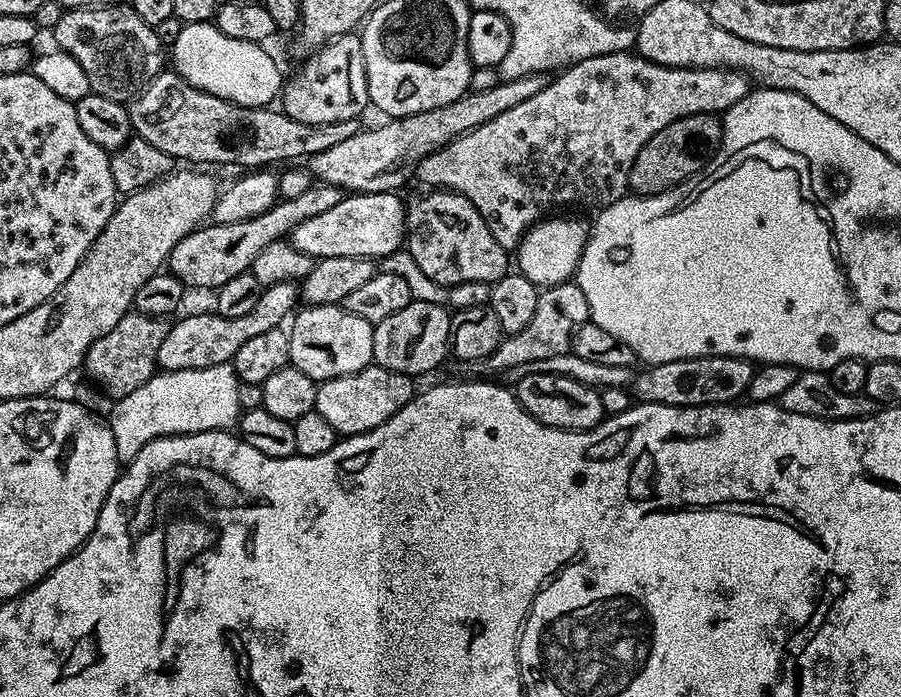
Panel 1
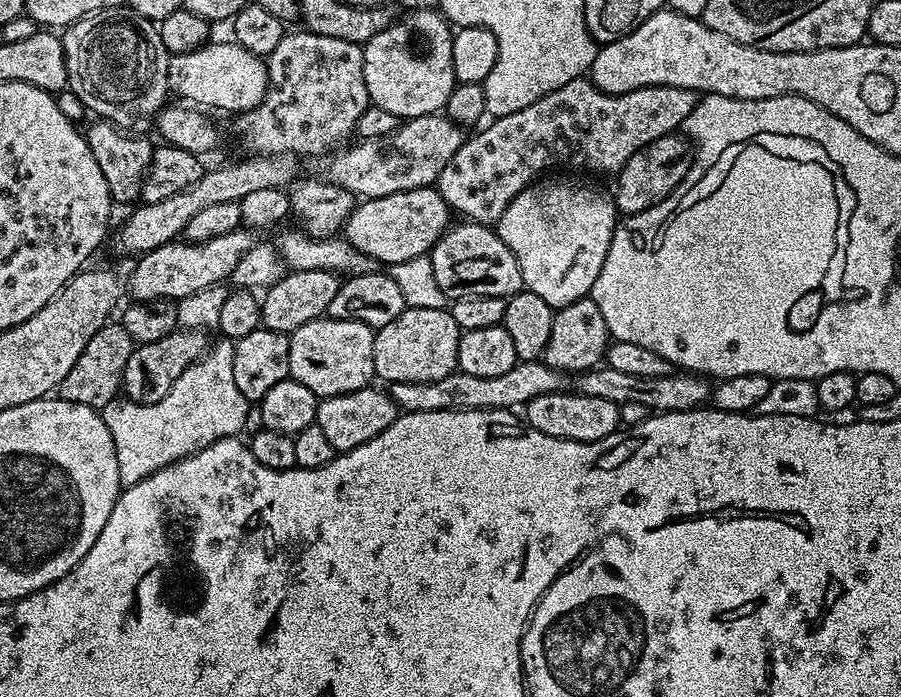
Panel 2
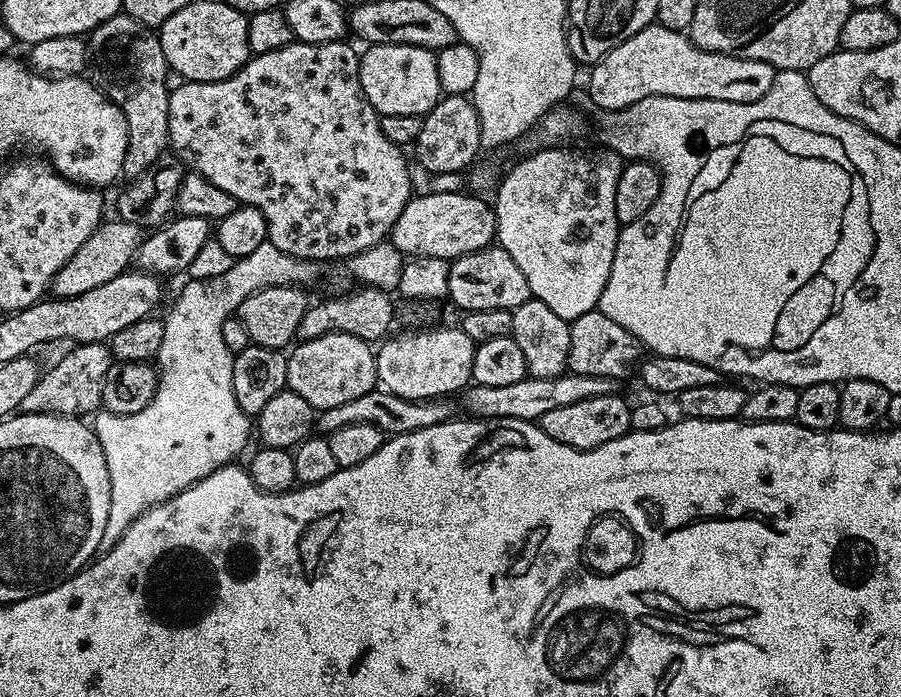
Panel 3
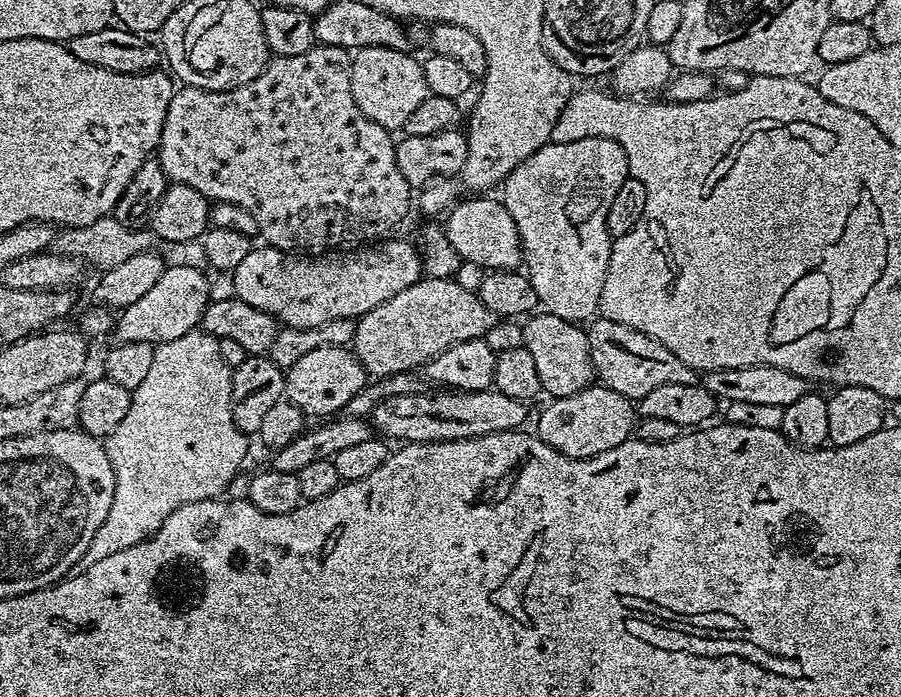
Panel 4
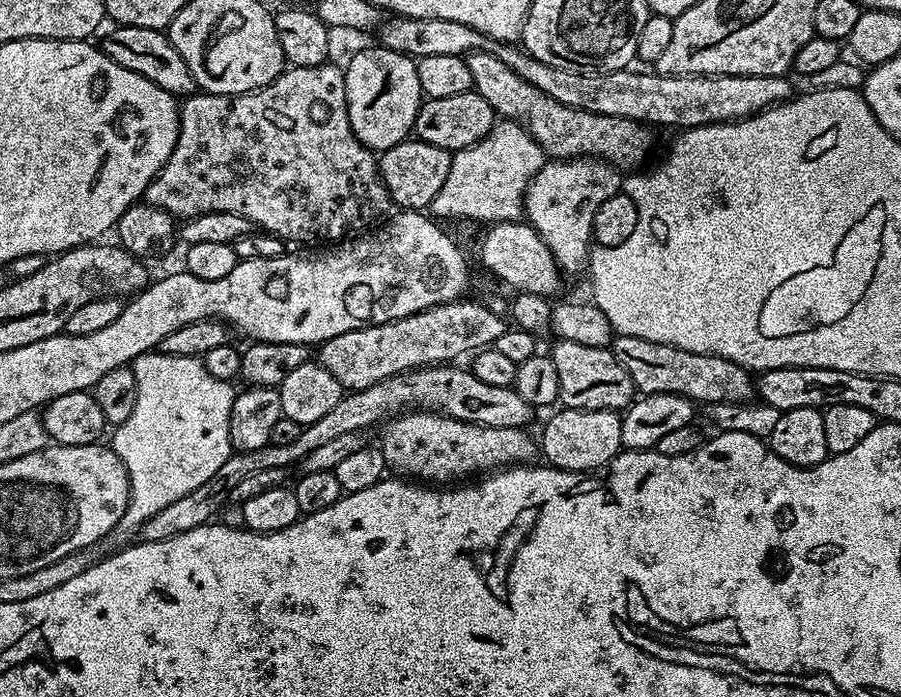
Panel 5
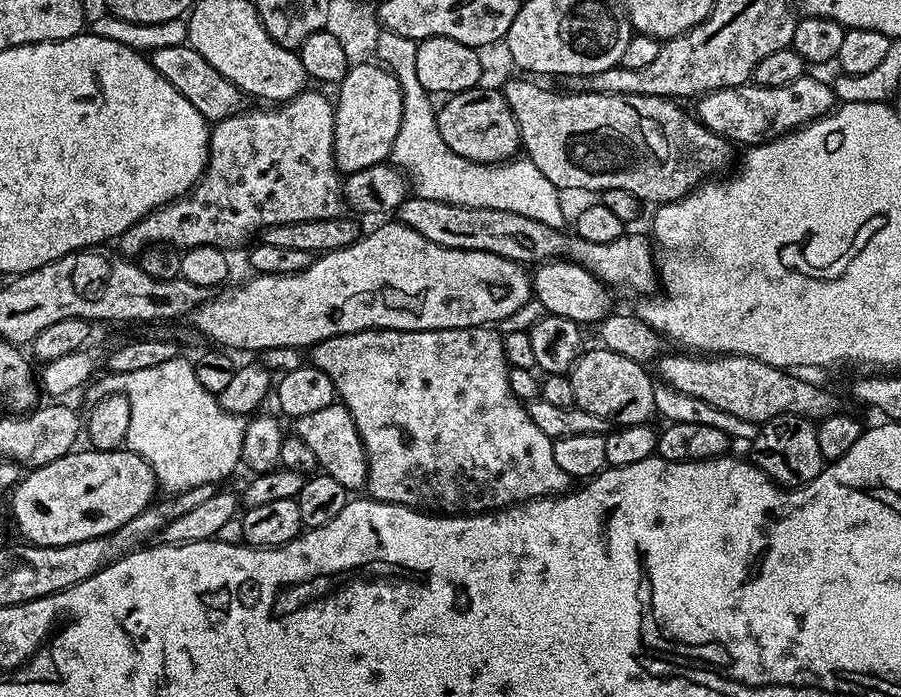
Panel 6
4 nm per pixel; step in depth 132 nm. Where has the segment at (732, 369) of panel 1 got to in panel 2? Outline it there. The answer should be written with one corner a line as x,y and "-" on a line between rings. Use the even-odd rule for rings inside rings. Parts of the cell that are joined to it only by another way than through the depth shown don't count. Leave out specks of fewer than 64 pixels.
607,366
589,368
575,377
575,391
590,398
606,398
606,402
622,404
638,402
649,408
652,414
662,412
689,412
692,408
707,405
710,400
710,384
703,375
687,370
674,370
662,378
638,378
634,374
621,374

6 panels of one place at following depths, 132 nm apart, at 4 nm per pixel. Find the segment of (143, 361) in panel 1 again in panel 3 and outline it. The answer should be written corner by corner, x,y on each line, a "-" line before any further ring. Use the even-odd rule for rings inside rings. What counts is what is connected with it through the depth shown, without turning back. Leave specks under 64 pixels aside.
103,343
76,344
69,348
72,349
49,372
41,374
34,382
30,394
22,398
20,408
23,411
88,418
101,407
102,386
114,363
111,347

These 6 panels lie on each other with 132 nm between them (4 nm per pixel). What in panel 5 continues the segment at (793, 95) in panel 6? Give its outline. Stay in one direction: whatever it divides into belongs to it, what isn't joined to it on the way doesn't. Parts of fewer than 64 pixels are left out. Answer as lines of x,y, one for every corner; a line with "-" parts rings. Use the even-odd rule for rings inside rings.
388,18
381,23
378,35
383,47
413,58
430,54
464,56
469,52
489,52
494,54
494,58
506,62
506,66
510,66
510,70
517,72
526,82
542,90
542,94
554,98
554,102
562,102
562,106
599,116
639,120
645,126
661,124
671,130
743,122
747,116
755,116
765,108
783,105
793,95
787,75
657,76
652,70
632,72
628,68
619,68
617,72
562,70
558,66
538,62
515,43
489,40
486,34
446,18

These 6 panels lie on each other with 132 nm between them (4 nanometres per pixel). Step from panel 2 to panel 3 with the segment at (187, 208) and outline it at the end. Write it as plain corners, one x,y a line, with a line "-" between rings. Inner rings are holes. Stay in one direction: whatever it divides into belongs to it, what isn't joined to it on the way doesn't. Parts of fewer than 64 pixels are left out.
119,218
105,219
94,230
94,234
90,234
90,238
82,242
82,247
74,253
74,258
70,258
70,262
66,262
62,270
58,270
58,274
52,280
51,291
60,298
77,296
110,282
110,278
118,278
118,274
129,271
136,253
140,251
141,241
142,229
139,225

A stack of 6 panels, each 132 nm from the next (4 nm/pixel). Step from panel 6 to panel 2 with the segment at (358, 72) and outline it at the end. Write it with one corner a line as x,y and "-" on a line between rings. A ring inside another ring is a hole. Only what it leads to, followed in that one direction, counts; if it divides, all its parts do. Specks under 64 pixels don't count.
435,7
432,8
416,8
409,16
401,15
396,23
374,34
374,38
363,45
364,77
369,101
401,118
439,113
457,86
454,58
450,55
454,28

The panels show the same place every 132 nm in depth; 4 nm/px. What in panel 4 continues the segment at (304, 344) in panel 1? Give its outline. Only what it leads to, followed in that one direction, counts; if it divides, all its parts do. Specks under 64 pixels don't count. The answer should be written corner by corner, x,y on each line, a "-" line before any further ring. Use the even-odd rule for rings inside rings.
323,348
305,354
300,361
294,362
294,366
287,368
284,396
294,402
294,406
298,406
305,417
332,418
343,413
346,402
350,402
350,398
354,398
354,394
358,394
358,390
362,390
369,380
355,352
348,348

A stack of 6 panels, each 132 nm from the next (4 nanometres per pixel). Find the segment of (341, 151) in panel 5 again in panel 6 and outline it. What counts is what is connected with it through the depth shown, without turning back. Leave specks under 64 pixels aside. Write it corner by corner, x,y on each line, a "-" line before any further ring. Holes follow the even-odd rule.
312,91
299,92
292,100
269,107
272,108
269,112
241,110
235,116
215,121
208,133
208,164
200,181
185,196
155,208
150,215
127,228
118,237
119,251
125,257
136,258
153,244
171,244
181,250
194,246
233,250
239,244
247,245
270,226
303,220
330,220
341,215
342,173
334,158
336,110
331,99
328,101
322,93

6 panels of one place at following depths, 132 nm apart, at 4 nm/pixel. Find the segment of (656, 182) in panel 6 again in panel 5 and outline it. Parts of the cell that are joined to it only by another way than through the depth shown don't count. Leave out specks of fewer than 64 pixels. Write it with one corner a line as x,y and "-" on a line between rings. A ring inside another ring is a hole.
469,52
466,59
474,91
490,102
497,117
521,124
549,157
558,160
595,157
619,170
636,170
643,165
640,163
652,148
651,127
641,124
639,120
599,116
562,106
562,102
554,102
554,98
542,94
542,90
526,82
517,72
510,70
506,62
494,58
494,54
489,52

